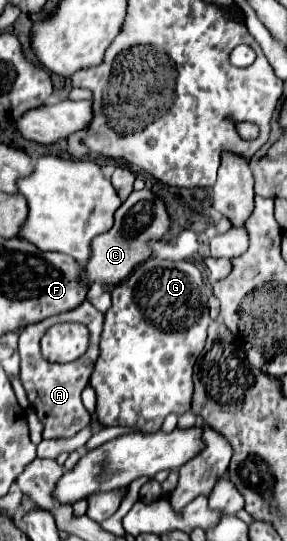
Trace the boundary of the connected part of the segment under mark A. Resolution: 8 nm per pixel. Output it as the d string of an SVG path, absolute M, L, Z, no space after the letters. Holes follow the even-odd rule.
M83 302L75 310L63 312L59 316L51 316L47 320L37 322L37 324L29 324L27 328L23 328L19 332L19 356L21 356L19 376L21 376L23 388L27 392L27 400L31 402L31 410L37 414L37 418L45 426L43 440L71 438L91 422L91 414L87 412L87 408L81 402L81 392L89 384L89 376L91 376L93 366L97 362L97 356L99 356L97 344L99 344L101 330L103 330L103 312L99 312L91 302ZM57 322L83 322L91 330L91 348L81 358L77 358L69 364L55 364L55 362L49 362L41 356L39 340L43 338L45 330Z

